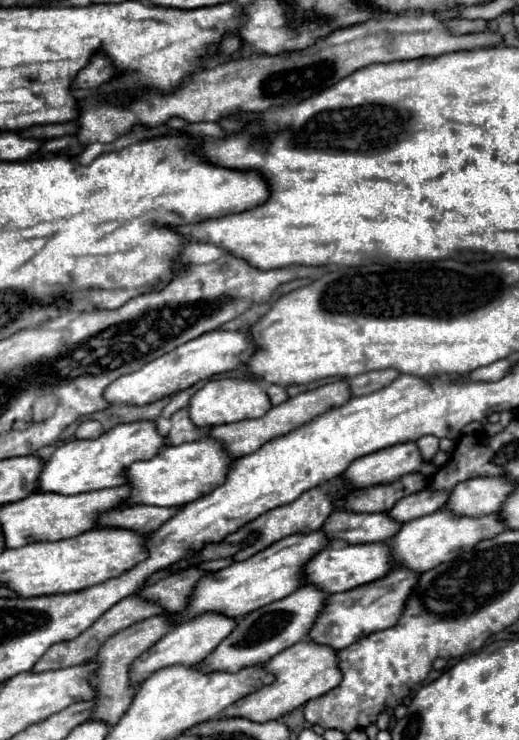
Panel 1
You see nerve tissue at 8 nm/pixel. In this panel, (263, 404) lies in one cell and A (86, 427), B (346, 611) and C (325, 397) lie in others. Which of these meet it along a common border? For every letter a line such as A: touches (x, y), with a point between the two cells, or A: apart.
A: apart
B: apart
C: touches (242, 420)

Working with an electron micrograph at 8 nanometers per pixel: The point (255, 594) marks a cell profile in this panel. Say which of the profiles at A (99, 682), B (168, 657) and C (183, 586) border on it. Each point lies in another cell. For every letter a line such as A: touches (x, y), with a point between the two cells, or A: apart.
A: touches (173, 619)
B: touches (210, 610)
C: touches (192, 594)

